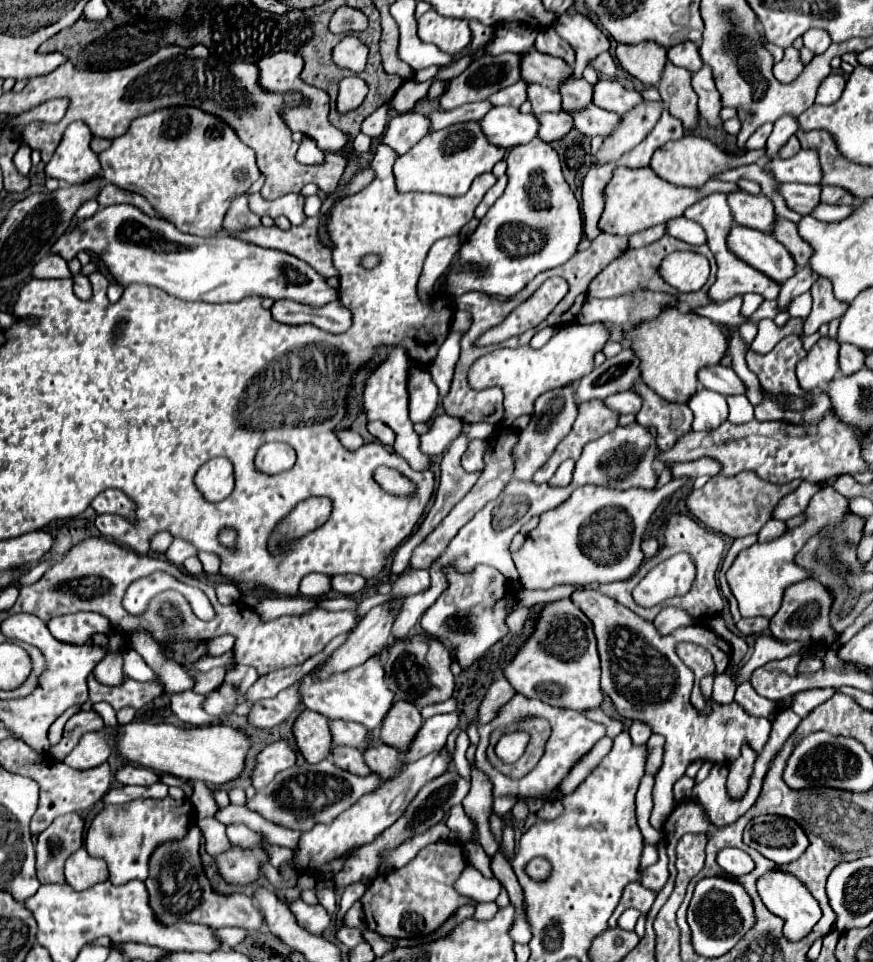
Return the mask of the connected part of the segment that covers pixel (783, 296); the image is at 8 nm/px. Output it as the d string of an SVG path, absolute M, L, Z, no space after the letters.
M805 267L805 269L799 269L789 281L783 283L783 287L781 287L781 291L779 291L777 299L775 299L777 301L777 315L775 315L773 321L777 325L785 325L785 321L789 319L787 307L789 307L791 299L795 299L797 295L809 291L809 287L811 287L811 283L815 279L817 279L817 273L813 273L809 267Z

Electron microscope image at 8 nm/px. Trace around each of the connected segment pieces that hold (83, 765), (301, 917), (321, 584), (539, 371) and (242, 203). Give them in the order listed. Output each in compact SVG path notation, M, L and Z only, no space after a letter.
M97 731L97 733L83 735L79 745L63 759L63 763L73 769L87 771L105 763L109 755L111 755L111 745L107 741L107 733Z
M281 899L281 901L291 909L291 913L295 915L297 923L303 929L319 935L319 933L323 933L329 927L331 915L327 913L327 909L323 905L319 905L319 903L317 905L307 905L303 899L295 899L295 901Z
M309 573L301 579L301 585L299 585L299 593L303 597L319 597L319 595L325 595L331 591L329 587L331 583L331 577L325 577L325 575L317 575L317 573Z
M571 323L569 327L559 329L547 345L541 349L533 349L529 345L517 349L495 349L483 357L479 357L467 373L469 387L475 391L483 391L489 387L501 387L505 393L505 417L503 425L511 427L511 423L521 415L533 415L533 403L539 395L573 385L581 381L593 369L593 357L607 343L609 333L603 323Z
M239 195L233 199L233 203L229 205L227 213L225 213L225 221L223 221L223 229L229 231L245 231L251 227L261 225L261 219L247 207L247 195Z

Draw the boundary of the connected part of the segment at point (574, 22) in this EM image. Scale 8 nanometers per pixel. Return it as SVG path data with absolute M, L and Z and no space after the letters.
M577 13L573 17L569 17L569 15L557 17L555 31L565 41L569 41L571 47L575 49L575 57L577 57L575 65L573 65L575 78L582 79L582 71L591 63L591 59L609 51L607 35L603 35L603 31L599 31L595 27L595 23L581 13Z

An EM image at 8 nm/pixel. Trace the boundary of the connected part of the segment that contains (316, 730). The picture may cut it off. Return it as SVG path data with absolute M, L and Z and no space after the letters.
M301 711L293 723L293 737L309 763L319 763L331 751L329 719L315 711Z

